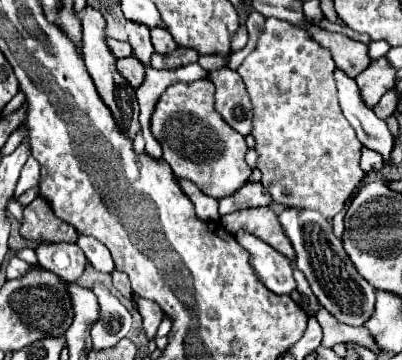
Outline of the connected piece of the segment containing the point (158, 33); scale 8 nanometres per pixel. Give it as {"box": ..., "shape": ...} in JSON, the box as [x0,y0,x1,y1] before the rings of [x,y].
{"box":[150,28,178,54],"shape":[[[152,28],[152,30],[150,30],[150,36],[152,36],[154,50],[160,52],[160,54],[168,54],[168,52],[172,52],[172,50],[178,48],[178,44],[176,44],[174,38],[170,36],[170,32],[164,30],[164,28]]]}

